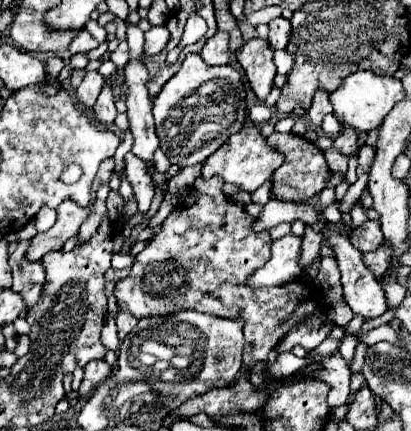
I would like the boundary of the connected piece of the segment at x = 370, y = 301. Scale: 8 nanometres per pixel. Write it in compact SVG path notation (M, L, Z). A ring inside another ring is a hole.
M328 227L322 229L326 235L326 243L334 249L340 271L342 271L342 287L346 305L364 321L376 319L386 313L386 297L384 289L380 289L380 281L364 269L360 263L362 253L348 241L348 235L338 235Z

